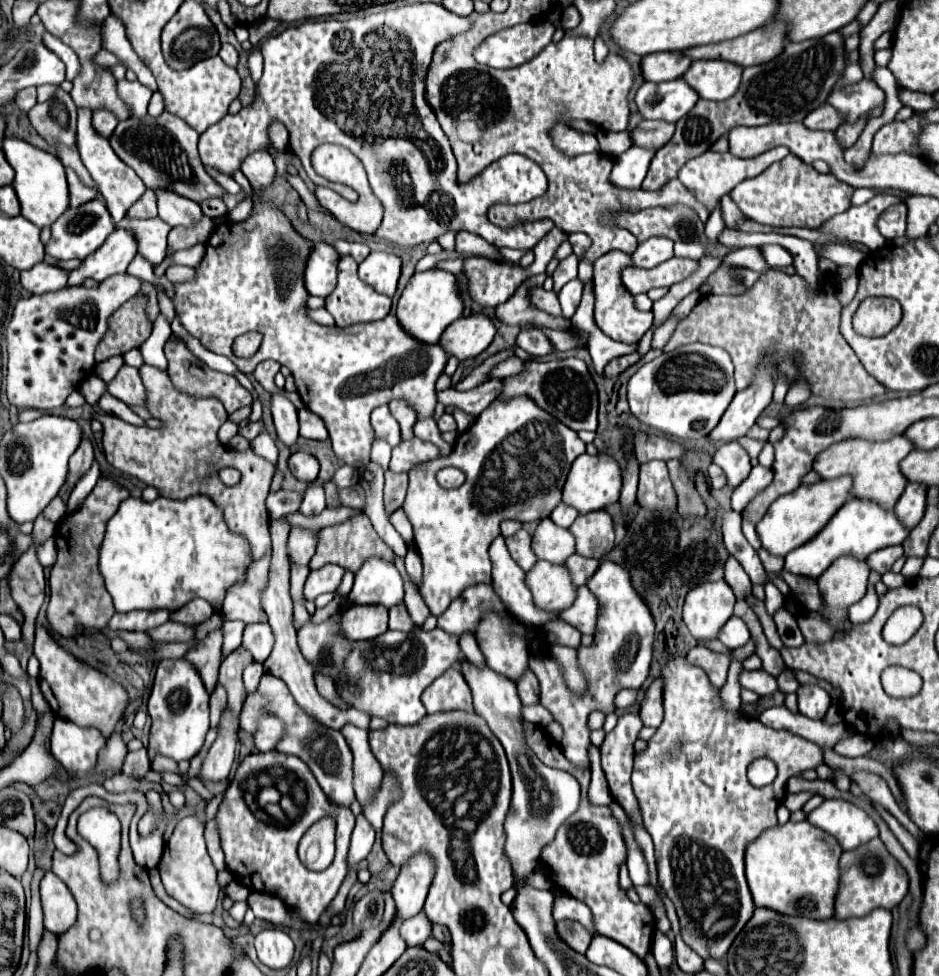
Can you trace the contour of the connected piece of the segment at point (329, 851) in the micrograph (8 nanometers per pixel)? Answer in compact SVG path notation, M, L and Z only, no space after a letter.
M326 817L314 823L300 841L300 861L312 869L322 871L329 867L335 855L336 822Z

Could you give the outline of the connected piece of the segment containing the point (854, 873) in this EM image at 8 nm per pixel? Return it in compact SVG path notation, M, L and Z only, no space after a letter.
M876 837L858 849L844 851L840 857L840 885L834 901L834 917L864 917L876 907L894 909L908 893L908 875L904 867L886 851L884 843Z

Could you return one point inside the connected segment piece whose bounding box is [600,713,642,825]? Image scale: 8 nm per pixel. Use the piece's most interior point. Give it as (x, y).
(617, 750)

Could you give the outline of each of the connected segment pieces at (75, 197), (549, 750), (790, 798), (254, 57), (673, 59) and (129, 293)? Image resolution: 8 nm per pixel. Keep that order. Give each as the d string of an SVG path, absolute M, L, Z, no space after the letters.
M66 169L66 177L68 177L68 189L70 189L70 207L80 207L96 197L96 191L82 185L78 175L72 169Z
M524 721L524 735L526 745L536 753L536 757L548 765L562 771L568 771L576 777L580 783L580 809L560 825L554 841L550 841L542 849L540 861L546 865L550 881L570 897L586 903L592 911L592 921L596 923L596 929L600 935L606 935L624 947L628 947L634 955L644 959L644 955L650 951L652 945L652 933L654 933L654 917L642 903L632 903L628 895L618 885L618 871L620 865L626 861L628 847L620 829L620 823L612 815L610 807L596 807L588 801L588 783L590 783L590 771L588 769L576 769L572 765L558 743L544 731L544 727Z
M788 793L786 795L786 799L784 799L784 805L786 805L786 809L792 813L792 811L798 811L798 809L802 809L804 807L804 803L812 797L814 793Z
M255 50L248 58L250 75L255 83L260 80L263 71L263 57L260 50Z
M652 53L642 57L640 67L644 81L660 83L682 77L690 67L690 63L692 61L684 53Z
M128 273L108 277L96 289L70 287L20 299L8 325L8 401L18 409L60 409L66 397L94 369L94 349L108 329L108 317L140 293L142 281Z

